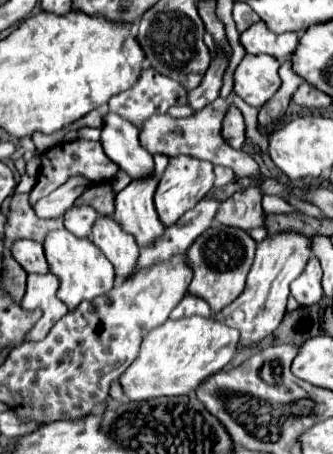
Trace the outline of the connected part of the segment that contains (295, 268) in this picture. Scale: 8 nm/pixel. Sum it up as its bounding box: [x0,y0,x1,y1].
[215,232,311,352]

